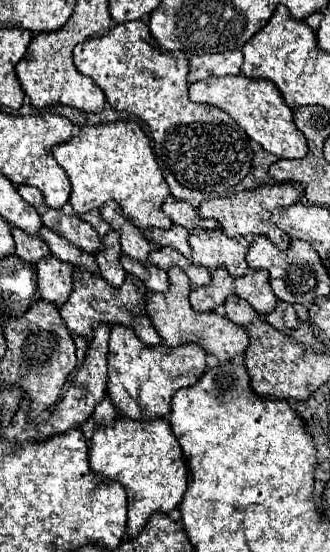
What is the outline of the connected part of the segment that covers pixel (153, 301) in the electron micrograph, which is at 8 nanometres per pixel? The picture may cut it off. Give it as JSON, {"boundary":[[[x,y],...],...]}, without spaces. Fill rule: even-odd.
{"boundary":[[[176,266],[168,270],[168,276],[170,276],[170,290],[166,294],[146,292],[146,314],[152,320],[162,342],[168,346],[182,346],[188,342],[198,344],[208,354],[216,356],[220,362],[226,362],[238,354],[244,354],[250,342],[248,334],[242,328],[238,328],[234,322],[230,322],[228,318],[218,316],[216,312],[202,312],[202,314],[194,312],[188,302],[188,294],[190,294],[188,276]]]}

